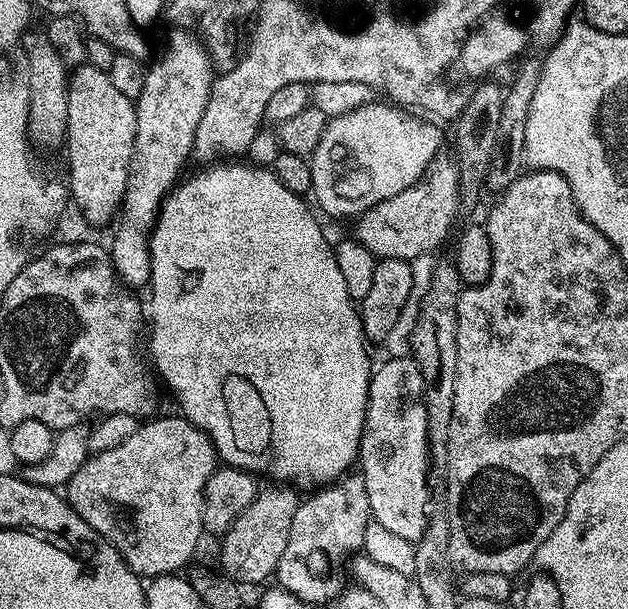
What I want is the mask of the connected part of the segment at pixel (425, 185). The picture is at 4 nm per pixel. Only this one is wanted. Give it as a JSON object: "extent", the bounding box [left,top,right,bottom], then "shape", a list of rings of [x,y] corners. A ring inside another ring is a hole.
{"extent":[355,157,460,259],"shape":[[[440,157],[433,162],[432,166],[424,173],[424,178],[414,184],[410,189],[382,201],[378,205],[365,211],[355,220],[356,242],[370,249],[370,253],[377,259],[415,259],[420,254],[435,252],[435,247],[452,231],[452,222],[456,219],[456,211],[460,206],[460,173],[457,164],[451,158]]]}

